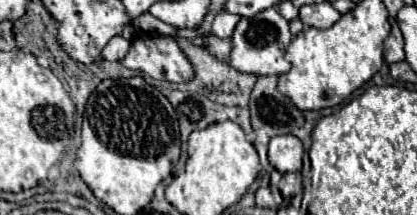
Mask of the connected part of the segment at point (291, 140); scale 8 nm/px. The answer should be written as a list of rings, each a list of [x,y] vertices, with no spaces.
[[[280,135],[270,139],[268,147],[268,159],[280,173],[288,171],[300,171],[302,169],[302,155],[304,147],[302,141],[294,135]]]

